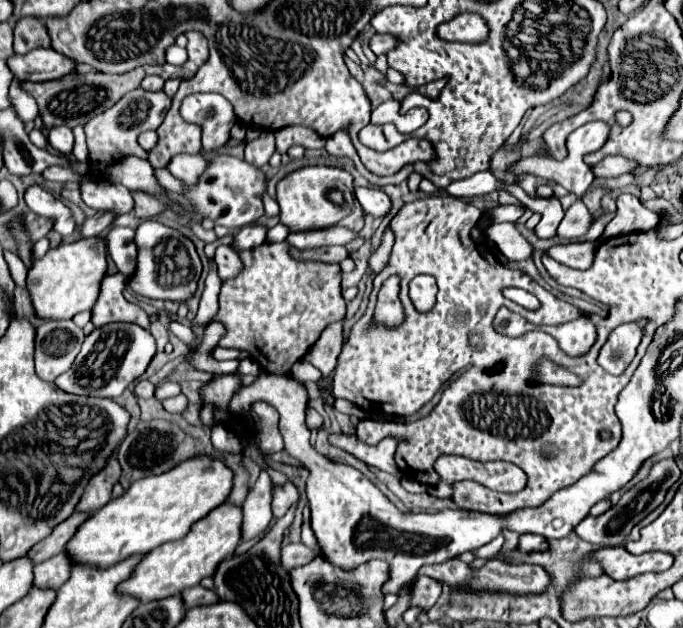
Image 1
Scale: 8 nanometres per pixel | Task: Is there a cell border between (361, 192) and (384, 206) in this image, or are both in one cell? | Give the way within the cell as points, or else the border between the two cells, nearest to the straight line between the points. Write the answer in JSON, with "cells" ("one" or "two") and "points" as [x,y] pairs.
{"cells":"one","points":[[372,205]]}

